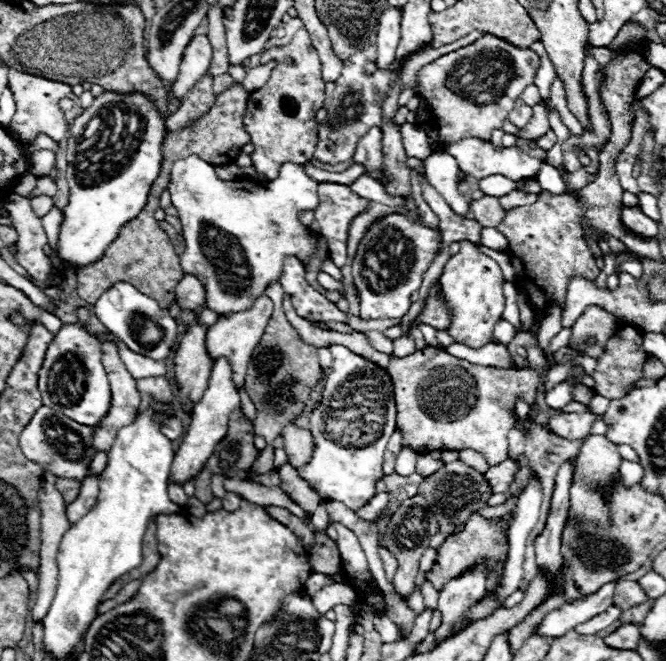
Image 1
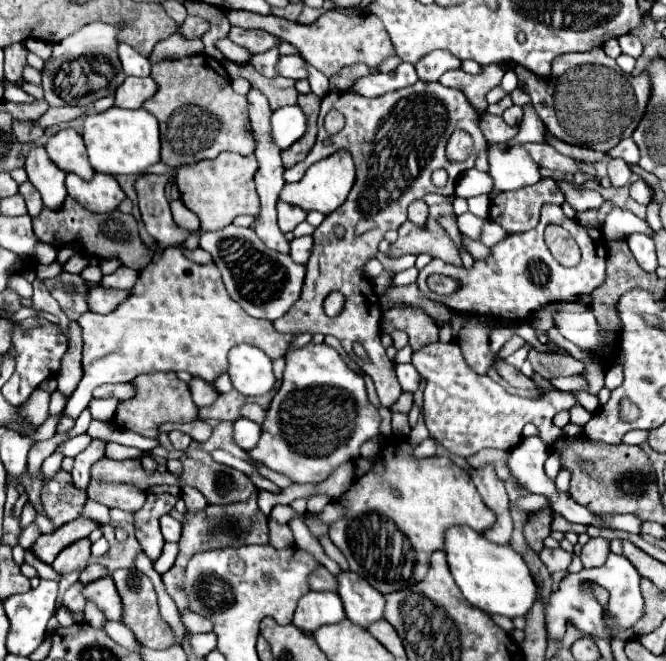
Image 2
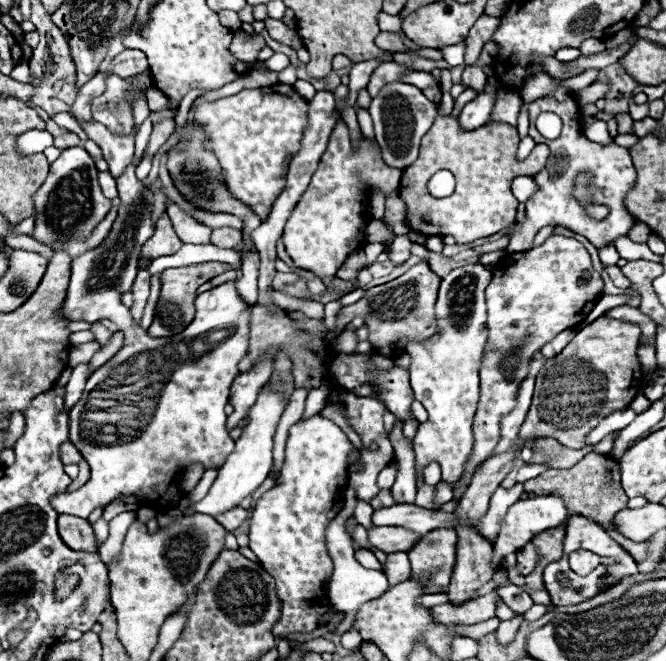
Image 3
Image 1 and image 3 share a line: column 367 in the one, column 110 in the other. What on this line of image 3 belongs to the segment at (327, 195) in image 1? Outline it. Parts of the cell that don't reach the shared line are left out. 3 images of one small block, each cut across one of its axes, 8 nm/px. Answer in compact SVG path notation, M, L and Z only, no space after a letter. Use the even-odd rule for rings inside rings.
M82 146L66 148L60 154L60 158L50 164L50 174L48 174L46 182L34 194L34 232L32 232L32 236L34 236L34 240L40 240L50 246L88 238L92 234L92 230L104 220L104 216L108 214L110 208L112 208L112 200L106 200L106 196L100 190L98 170L94 166L94 160L90 158L90 154Z

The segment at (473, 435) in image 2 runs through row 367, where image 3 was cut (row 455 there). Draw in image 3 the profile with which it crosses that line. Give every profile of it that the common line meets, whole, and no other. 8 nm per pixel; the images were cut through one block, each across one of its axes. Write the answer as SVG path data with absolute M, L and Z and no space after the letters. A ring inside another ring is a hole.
M466 264L444 276L436 302L436 334L424 342L406 346L406 354L412 358L410 382L414 396L428 410L428 420L418 426L412 442L418 478L422 476L422 468L430 462L440 462L442 478L456 482L472 452L472 420L478 406L480 384L478 370L488 338L484 290L490 284L490 278L492 270L484 264Z

